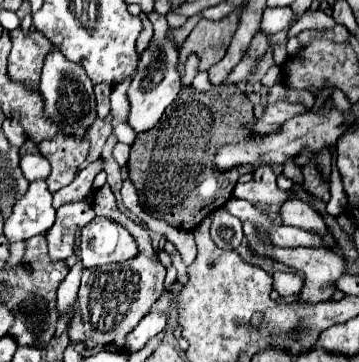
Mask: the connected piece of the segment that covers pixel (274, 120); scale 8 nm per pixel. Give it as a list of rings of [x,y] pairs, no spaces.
[[[278,101],[278,103],[268,103],[264,107],[264,115],[256,119],[254,127],[258,133],[270,133],[276,131],[284,121],[288,121],[294,115],[304,113],[306,109],[302,105],[294,105],[294,103],[286,103],[286,101]]]

